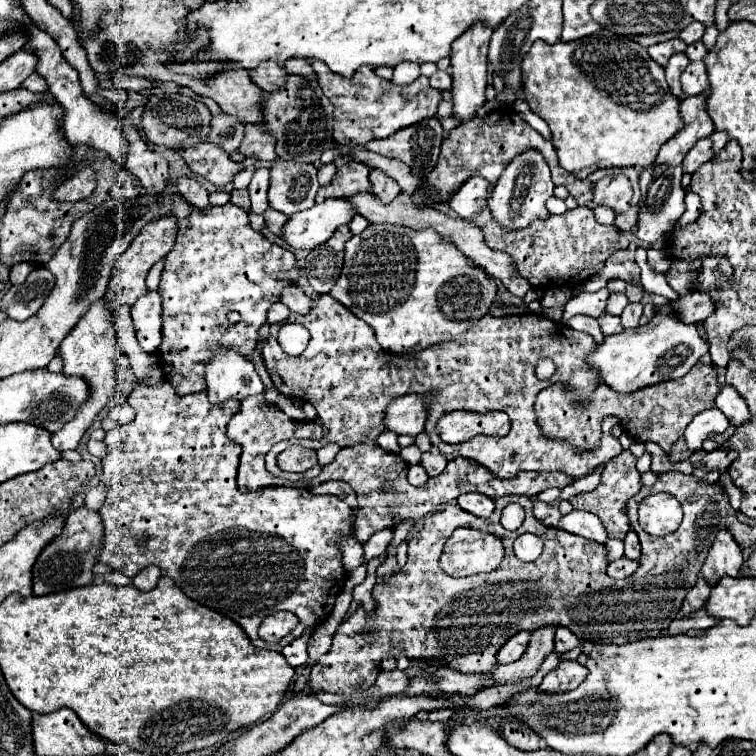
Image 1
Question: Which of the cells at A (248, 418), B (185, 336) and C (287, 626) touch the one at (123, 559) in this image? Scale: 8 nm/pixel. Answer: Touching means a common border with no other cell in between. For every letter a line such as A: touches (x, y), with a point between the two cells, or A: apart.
A: touches (239, 455)
B: touches (182, 395)
C: touches (272, 614)

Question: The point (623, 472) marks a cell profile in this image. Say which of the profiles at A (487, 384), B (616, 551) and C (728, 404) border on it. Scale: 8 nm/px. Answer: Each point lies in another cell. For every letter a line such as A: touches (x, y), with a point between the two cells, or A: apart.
A: touches (612, 458)
B: touches (615, 538)
C: apart

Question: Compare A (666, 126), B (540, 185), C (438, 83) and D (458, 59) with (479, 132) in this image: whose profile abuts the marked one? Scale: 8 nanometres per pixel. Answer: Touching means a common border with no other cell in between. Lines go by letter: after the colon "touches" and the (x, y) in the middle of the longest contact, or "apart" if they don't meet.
A: touches (563, 167)
B: touches (542, 157)
C: apart
D: touches (468, 120)

